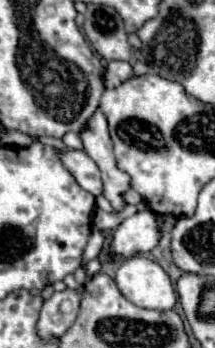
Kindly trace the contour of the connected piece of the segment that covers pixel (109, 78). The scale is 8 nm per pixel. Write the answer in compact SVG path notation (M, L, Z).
M109 62L105 68L105 82L125 82L133 76L133 68L129 62Z

